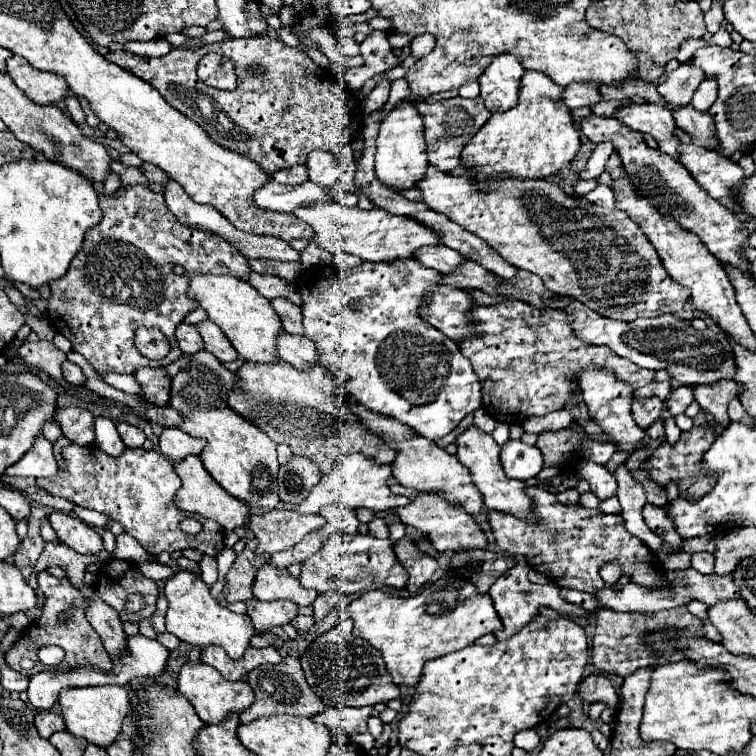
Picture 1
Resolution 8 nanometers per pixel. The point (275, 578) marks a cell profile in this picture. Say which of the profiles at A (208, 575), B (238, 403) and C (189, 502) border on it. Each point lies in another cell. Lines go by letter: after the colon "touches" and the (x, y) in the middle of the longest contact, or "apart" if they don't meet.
A: apart
B: apart
C: apart

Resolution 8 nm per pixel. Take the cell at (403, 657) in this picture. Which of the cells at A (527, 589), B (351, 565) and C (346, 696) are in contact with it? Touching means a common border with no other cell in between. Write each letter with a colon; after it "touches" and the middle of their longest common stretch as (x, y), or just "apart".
A: touches (496, 612)
B: touches (364, 591)
C: touches (372, 647)

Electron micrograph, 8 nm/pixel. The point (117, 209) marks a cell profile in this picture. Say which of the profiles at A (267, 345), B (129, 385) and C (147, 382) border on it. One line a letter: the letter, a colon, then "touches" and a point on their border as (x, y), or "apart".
A: touches (207, 273)
B: touches (118, 373)
C: touches (150, 367)

